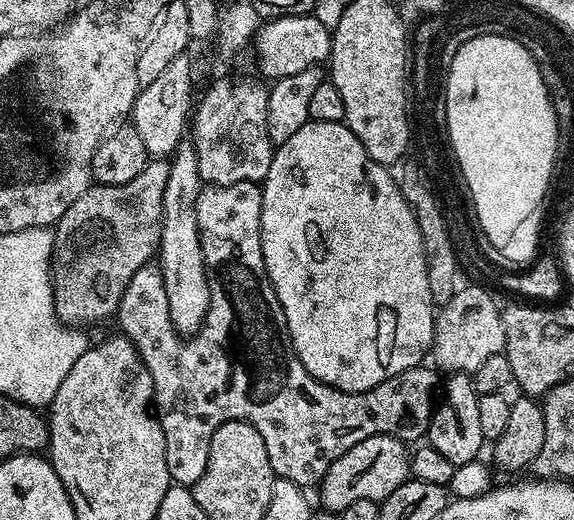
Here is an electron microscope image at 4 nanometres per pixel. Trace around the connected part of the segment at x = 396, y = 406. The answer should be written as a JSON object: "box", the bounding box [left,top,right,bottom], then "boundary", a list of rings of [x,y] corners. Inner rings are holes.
{"box":[115,183,438,489],"boundary":[[[232,183],[229,187],[202,186],[195,205],[195,217],[201,234],[201,248],[205,258],[207,281],[209,282],[209,308],[205,314],[203,325],[198,329],[197,334],[186,338],[174,329],[169,306],[167,305],[167,293],[163,289],[161,269],[157,265],[141,267],[139,273],[135,273],[135,277],[131,277],[131,281],[119,301],[115,316],[115,323],[121,326],[118,327],[120,334],[131,340],[135,345],[139,357],[147,365],[147,369],[153,378],[153,407],[163,429],[163,437],[167,445],[167,473],[174,484],[192,488],[193,484],[199,481],[199,477],[203,477],[203,469],[207,469],[207,453],[211,449],[211,437],[215,433],[215,429],[219,429],[219,425],[223,425],[227,421],[239,421],[241,419],[245,423],[250,423],[255,429],[259,429],[259,437],[263,437],[263,445],[267,445],[267,457],[271,457],[274,476],[278,479],[295,481],[299,486],[306,489],[312,488],[312,483],[313,486],[320,484],[330,465],[339,457],[343,457],[343,453],[347,453],[347,449],[351,449],[351,445],[359,445],[363,441],[367,441],[367,437],[393,435],[396,439],[412,441],[412,439],[424,440],[428,436],[429,419],[433,416],[435,410],[433,386],[437,383],[438,375],[438,372],[432,366],[429,366],[429,368],[425,367],[426,365],[418,365],[407,369],[403,373],[395,373],[395,377],[387,377],[387,381],[375,385],[370,391],[340,391],[315,377],[311,377],[311,373],[307,373],[307,369],[303,369],[303,361],[299,361],[299,357],[293,351],[293,342],[287,329],[287,317],[283,313],[283,305],[279,305],[279,297],[275,297],[275,289],[271,285],[271,281],[267,277],[267,269],[263,265],[261,187],[258,184]]]}

